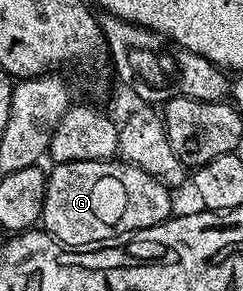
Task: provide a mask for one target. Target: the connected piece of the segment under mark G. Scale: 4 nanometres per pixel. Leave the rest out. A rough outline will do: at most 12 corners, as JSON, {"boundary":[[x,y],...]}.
{"boundary":[[123,159],[56,163],[43,232],[96,247],[173,216]]}

